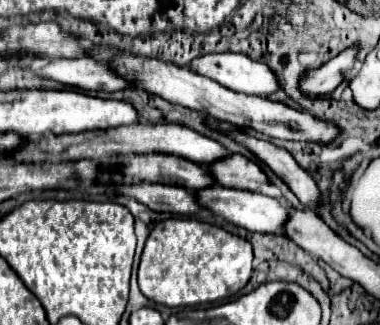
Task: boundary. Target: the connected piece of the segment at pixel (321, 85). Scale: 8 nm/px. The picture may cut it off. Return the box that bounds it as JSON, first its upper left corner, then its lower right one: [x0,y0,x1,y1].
[301,47,359,95]

